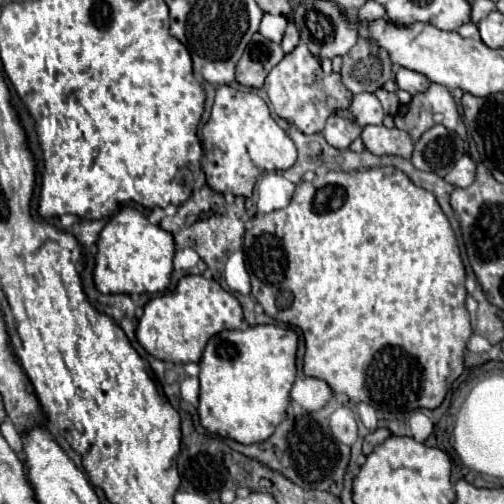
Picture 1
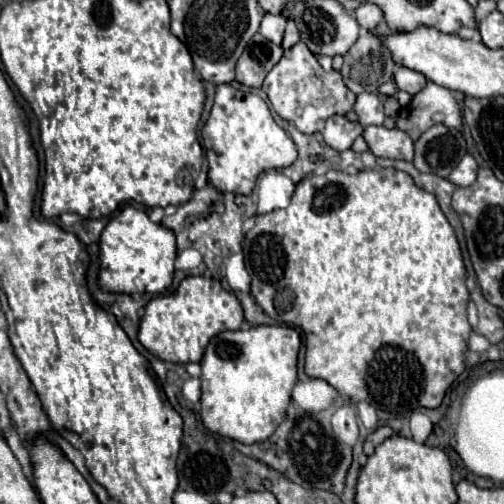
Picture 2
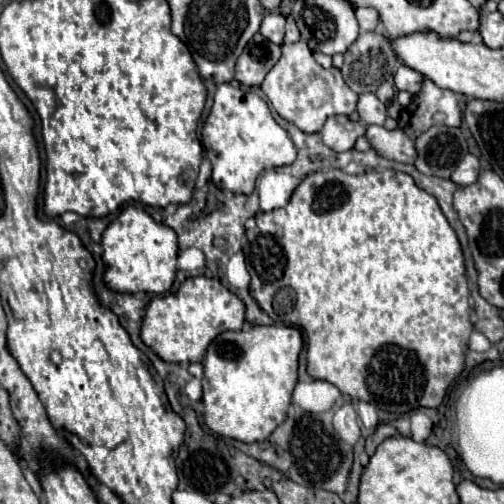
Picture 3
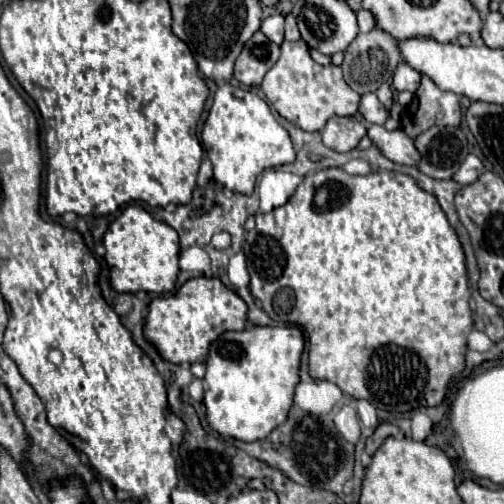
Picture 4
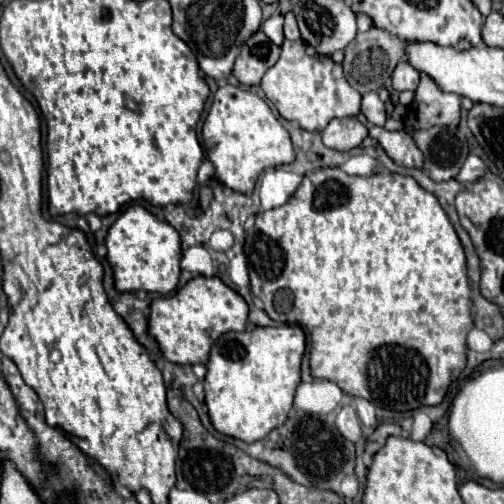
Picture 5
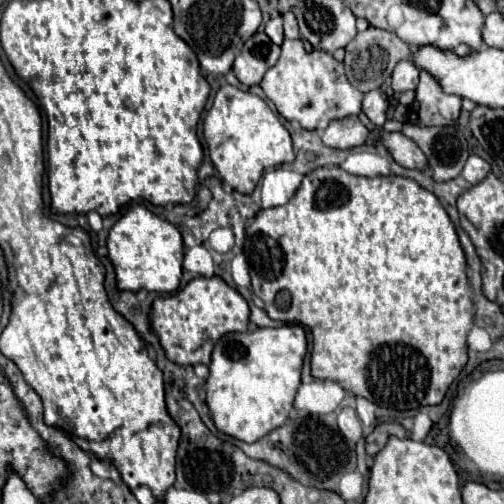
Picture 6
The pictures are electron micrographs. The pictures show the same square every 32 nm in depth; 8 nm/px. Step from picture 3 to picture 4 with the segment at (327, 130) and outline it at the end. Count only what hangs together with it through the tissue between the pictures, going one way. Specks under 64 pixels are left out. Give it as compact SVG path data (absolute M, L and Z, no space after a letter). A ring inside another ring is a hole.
M330 118L320 134L328 148L336 152L350 152L366 136L366 126L356 118Z

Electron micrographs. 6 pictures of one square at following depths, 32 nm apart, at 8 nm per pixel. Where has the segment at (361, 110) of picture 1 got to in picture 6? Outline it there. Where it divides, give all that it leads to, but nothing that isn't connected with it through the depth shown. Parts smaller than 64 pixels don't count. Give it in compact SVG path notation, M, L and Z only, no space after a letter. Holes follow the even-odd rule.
M372 90L364 94L362 112L372 120L372 124L382 126L386 122L386 110L388 110L388 100L380 90Z

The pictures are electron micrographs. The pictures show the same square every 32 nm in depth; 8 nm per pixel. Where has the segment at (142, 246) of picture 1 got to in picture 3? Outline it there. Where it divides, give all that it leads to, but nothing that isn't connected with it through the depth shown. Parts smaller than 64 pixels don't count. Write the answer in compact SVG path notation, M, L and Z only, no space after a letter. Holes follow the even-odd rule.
M136 206L124 208L122 214L104 230L102 246L104 246L102 260L106 264L104 280L108 288L128 294L134 292L164 294L172 288L176 278L178 236L170 226L156 222L142 208Z

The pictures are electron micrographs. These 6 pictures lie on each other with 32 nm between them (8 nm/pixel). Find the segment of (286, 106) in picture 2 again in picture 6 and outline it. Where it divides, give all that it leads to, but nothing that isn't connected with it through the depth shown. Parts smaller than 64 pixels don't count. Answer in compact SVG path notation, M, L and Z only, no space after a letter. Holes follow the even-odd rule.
M284 40L278 64L266 72L260 86L286 120L296 120L306 130L324 130L330 120L360 114L362 110L364 96L348 82L344 64L324 50L306 52L300 40Z

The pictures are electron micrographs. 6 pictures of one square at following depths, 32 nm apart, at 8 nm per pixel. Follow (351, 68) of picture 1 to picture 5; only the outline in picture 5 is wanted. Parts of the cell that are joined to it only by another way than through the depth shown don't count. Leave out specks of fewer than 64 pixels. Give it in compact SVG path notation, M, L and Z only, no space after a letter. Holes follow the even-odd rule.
M370 28L368 32L358 32L356 38L346 46L346 58L342 66L348 84L360 94L366 94L372 90L380 90L390 80L396 64L402 60L406 60L406 44L386 30Z

